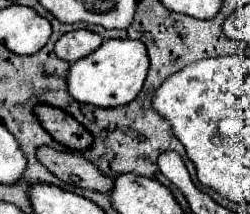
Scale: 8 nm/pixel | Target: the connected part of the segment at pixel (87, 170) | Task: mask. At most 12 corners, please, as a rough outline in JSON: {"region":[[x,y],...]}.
{"region":[[39,147],[39,161],[65,183],[99,193],[113,191],[79,153]]}

